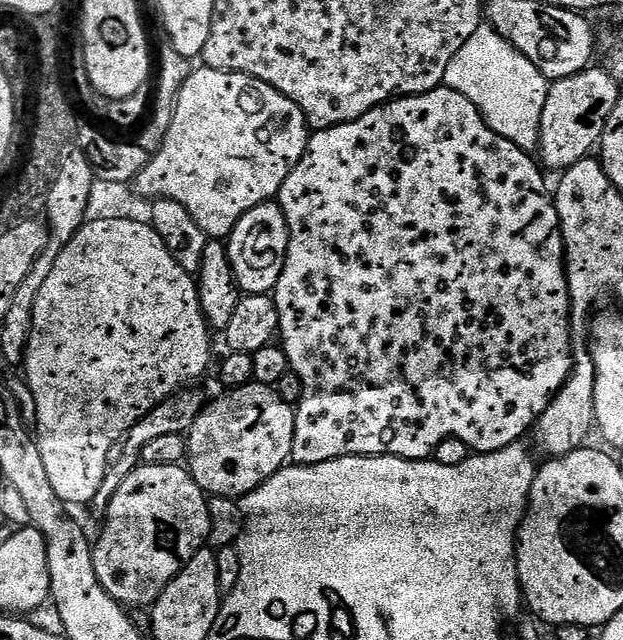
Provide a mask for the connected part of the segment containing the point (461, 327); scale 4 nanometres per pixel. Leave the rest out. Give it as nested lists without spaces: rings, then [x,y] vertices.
[[[444,85],[422,95],[398,97],[390,102],[382,103],[380,107],[371,109],[366,115],[355,121],[334,123],[327,129],[313,131],[310,134],[303,157],[293,166],[287,181],[283,181],[279,196],[281,208],[289,225],[289,252],[285,268],[275,288],[278,323],[280,325],[279,339],[283,344],[285,356],[289,359],[290,368],[295,373],[299,373],[303,381],[302,397],[295,407],[297,416],[295,417],[295,437],[293,438],[293,454],[291,456],[294,464],[306,467],[348,455],[394,455],[400,459],[429,459],[436,452],[437,446],[445,439],[463,441],[473,453],[502,451],[504,447],[518,442],[524,431],[532,432],[534,430],[537,418],[545,412],[547,405],[553,400],[553,396],[569,380],[575,362],[573,331],[569,328],[571,300],[565,261],[565,242],[561,236],[561,222],[559,221],[557,204],[551,194],[550,184],[549,187],[545,184],[544,173],[546,174],[539,166],[538,160],[530,152],[511,141],[507,141],[507,137],[503,137],[489,128],[487,121],[481,116],[481,111],[470,99],[463,97],[463,93],[452,91]]]

